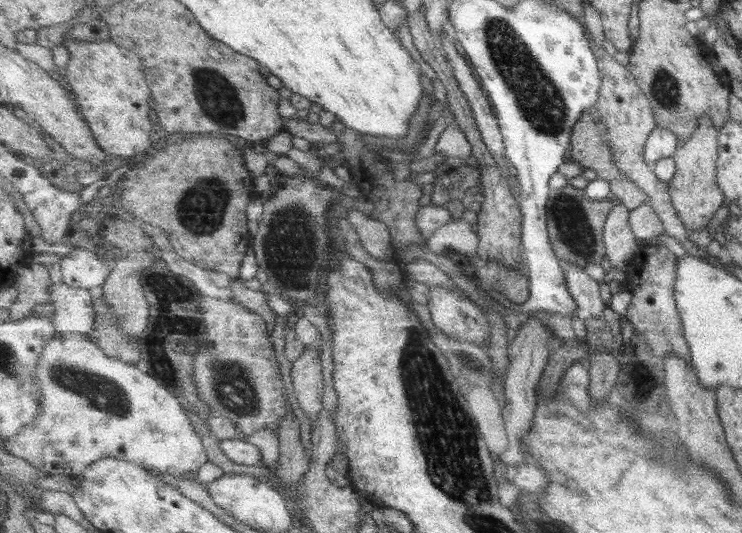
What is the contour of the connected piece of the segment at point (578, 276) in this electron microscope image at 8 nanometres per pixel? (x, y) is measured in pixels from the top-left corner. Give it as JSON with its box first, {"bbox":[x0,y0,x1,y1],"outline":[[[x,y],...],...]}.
{"bbox":[565,262,605,318],"outline":[[[565,262],[570,296],[577,304],[582,318],[598,318],[603,313],[605,303],[599,293],[599,282],[583,271],[582,266]]]}

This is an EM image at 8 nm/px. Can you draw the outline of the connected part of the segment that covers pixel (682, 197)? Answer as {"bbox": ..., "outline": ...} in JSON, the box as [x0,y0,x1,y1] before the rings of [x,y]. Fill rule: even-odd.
{"bbox":[669,116,725,232],"outline":[[[703,116],[694,134],[686,141],[679,141],[673,156],[677,169],[669,183],[671,203],[683,225],[690,232],[705,228],[725,198],[722,191],[718,189],[716,181],[718,135],[719,130],[713,125],[711,119]]]}

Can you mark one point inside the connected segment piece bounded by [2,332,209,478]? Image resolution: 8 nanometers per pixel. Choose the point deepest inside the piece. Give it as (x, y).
(94, 406)

